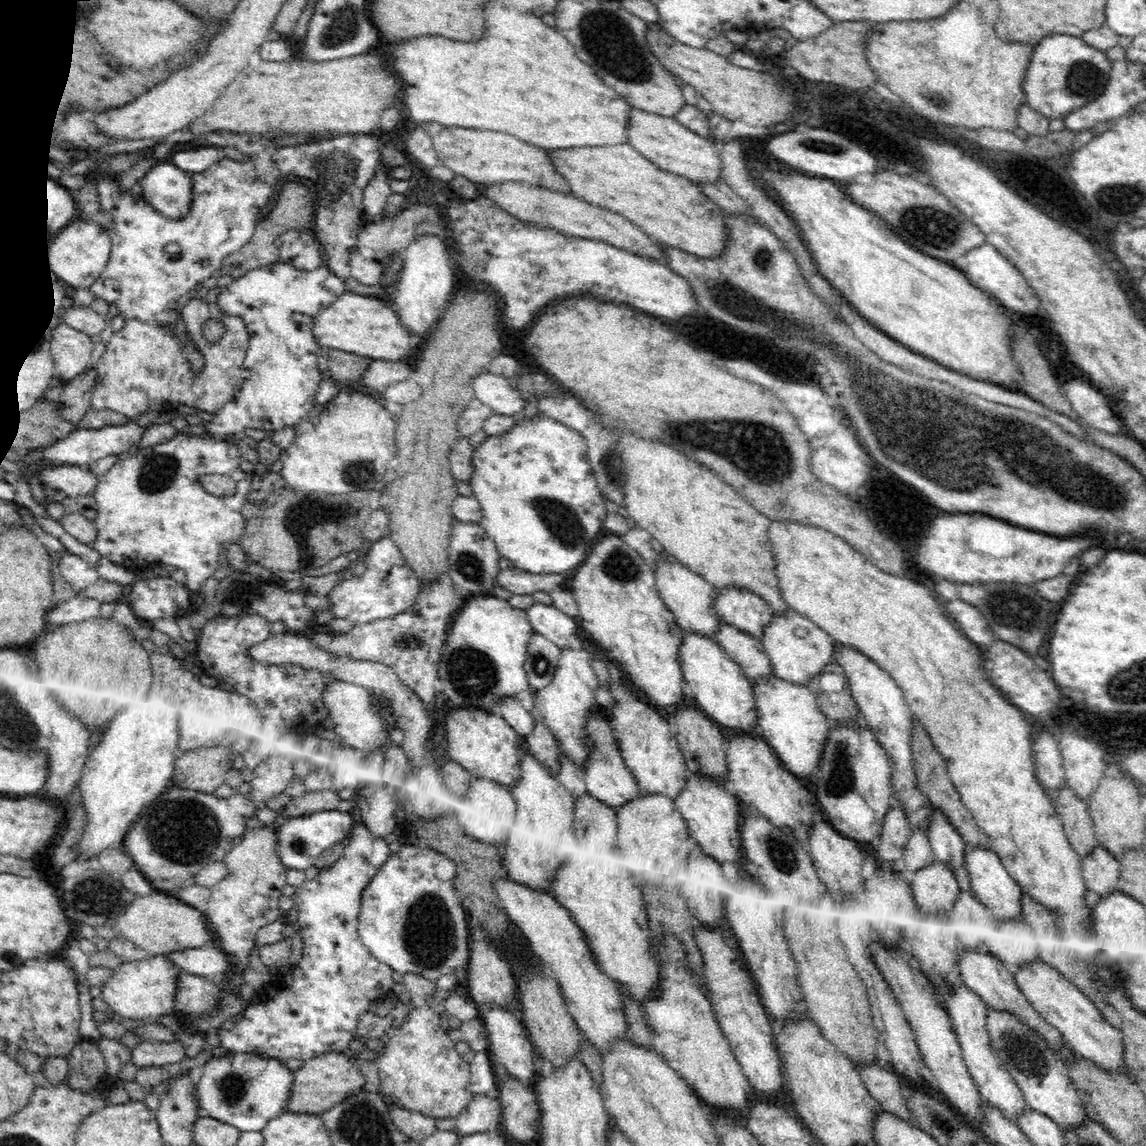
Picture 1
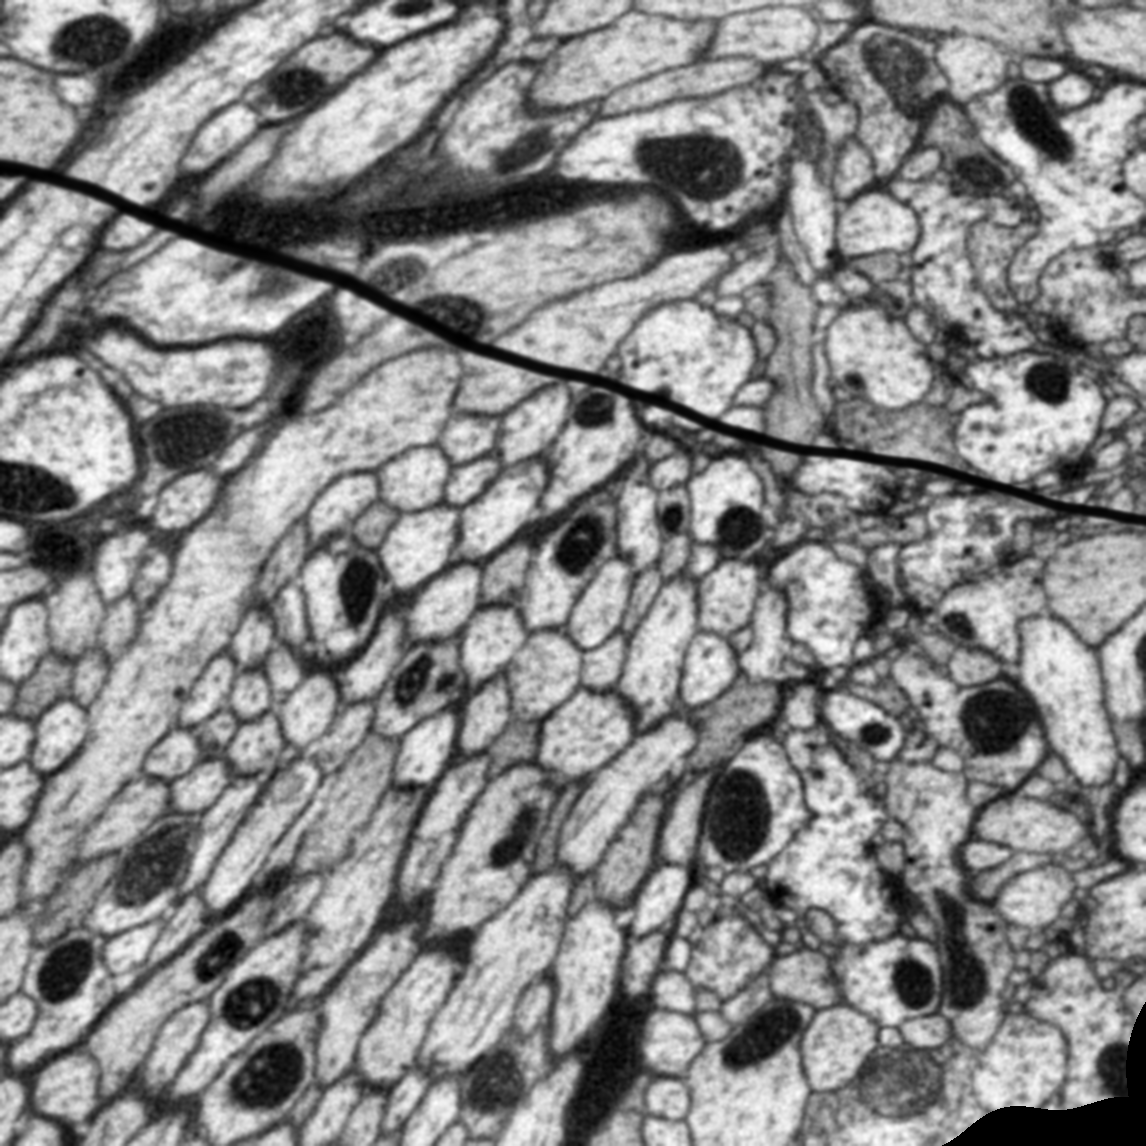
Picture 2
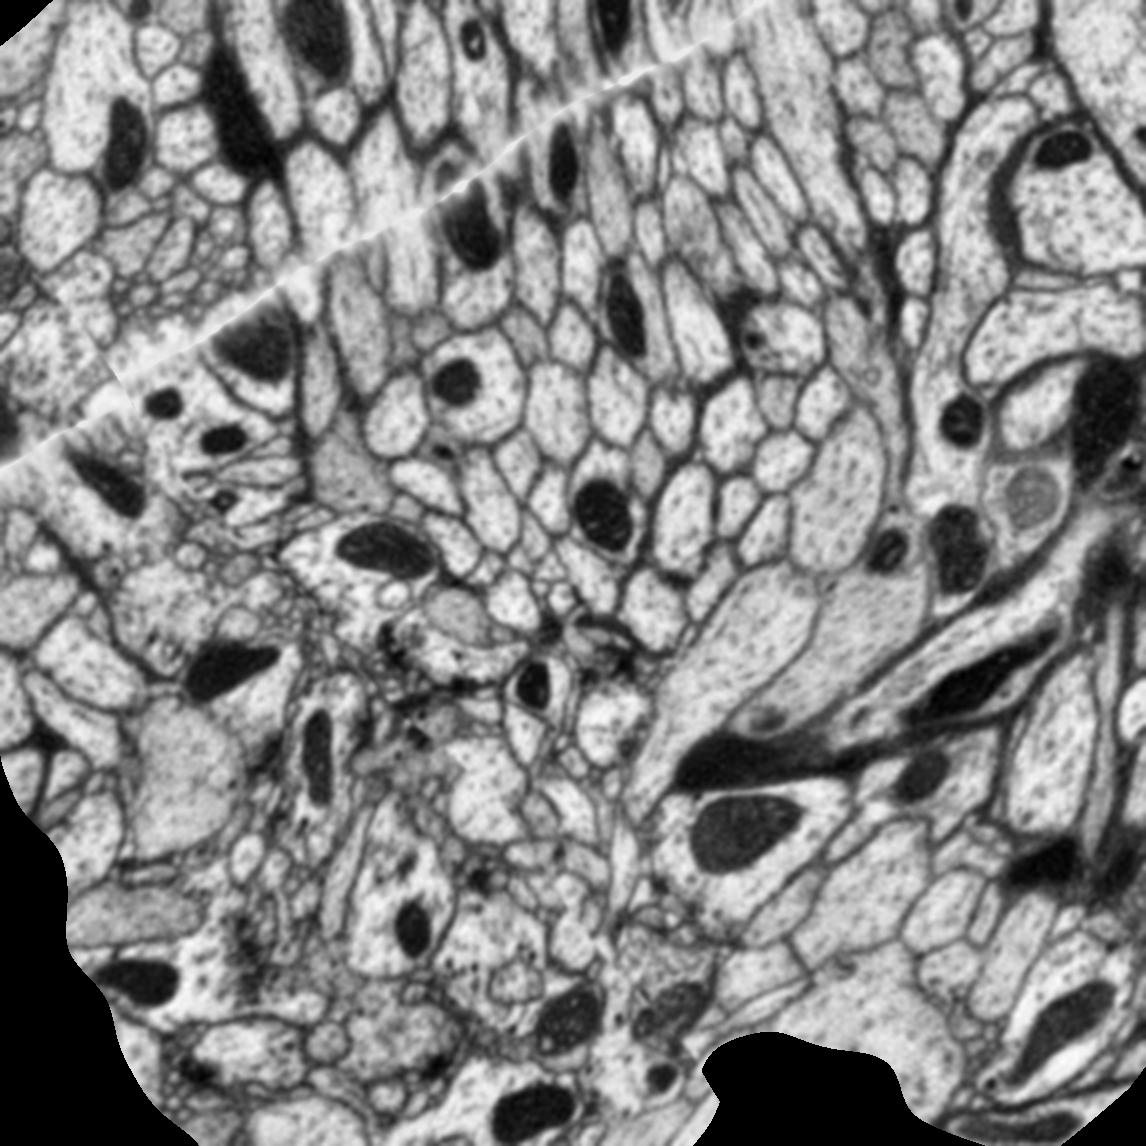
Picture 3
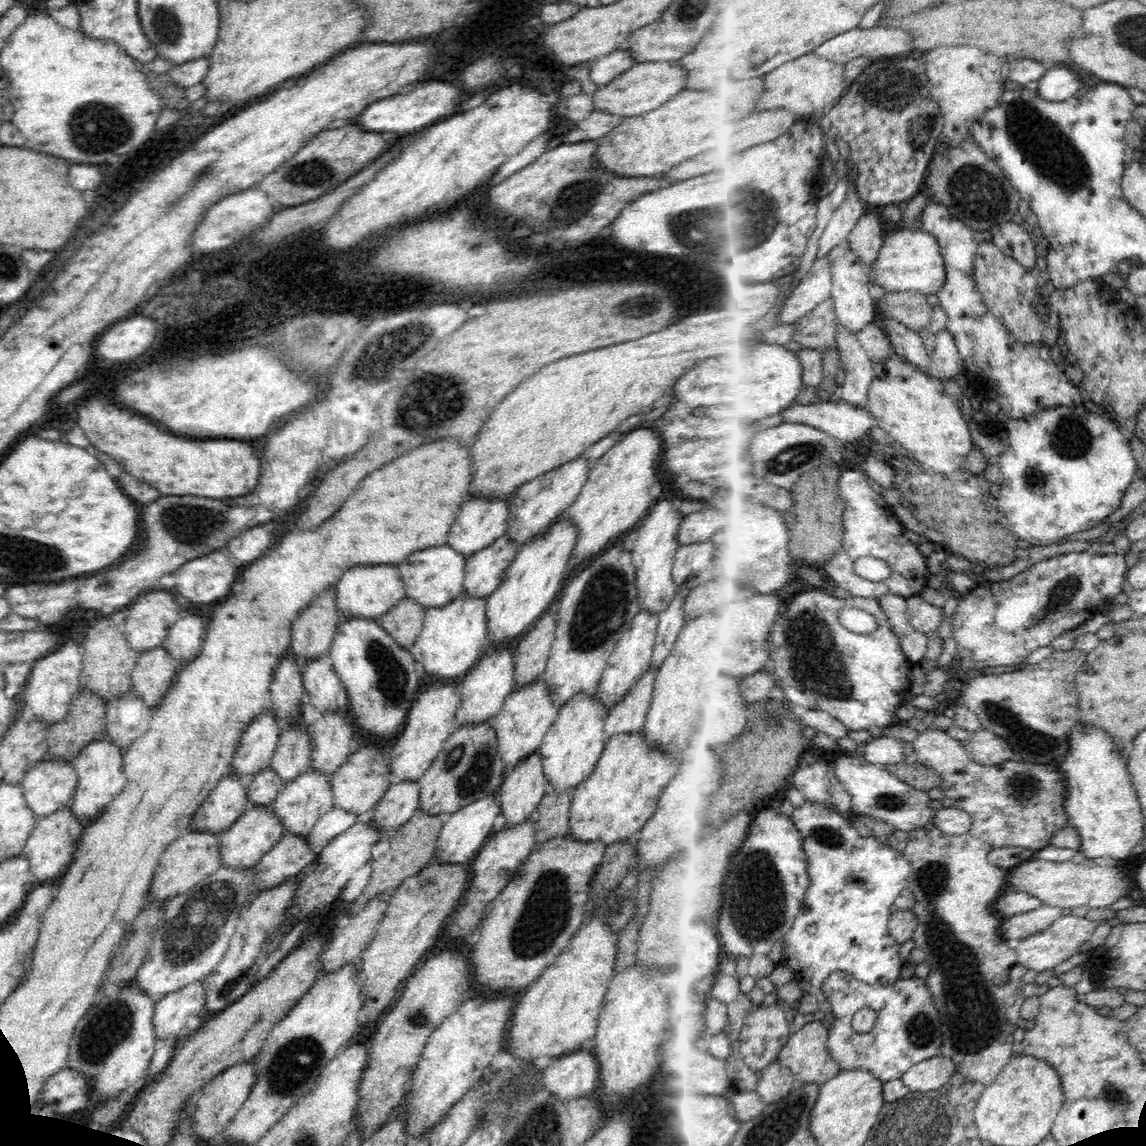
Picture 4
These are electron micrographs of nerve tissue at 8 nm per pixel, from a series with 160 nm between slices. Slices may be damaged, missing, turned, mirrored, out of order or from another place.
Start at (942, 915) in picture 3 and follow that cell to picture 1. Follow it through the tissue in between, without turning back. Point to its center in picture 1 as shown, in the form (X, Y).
(675, 149)

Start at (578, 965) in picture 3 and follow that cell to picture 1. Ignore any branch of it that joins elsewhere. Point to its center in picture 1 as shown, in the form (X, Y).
(353, 324)

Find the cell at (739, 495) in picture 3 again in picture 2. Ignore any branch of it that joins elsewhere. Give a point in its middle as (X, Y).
(466, 483)

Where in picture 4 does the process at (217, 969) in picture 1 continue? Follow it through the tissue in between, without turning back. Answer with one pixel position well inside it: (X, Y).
(1011, 904)

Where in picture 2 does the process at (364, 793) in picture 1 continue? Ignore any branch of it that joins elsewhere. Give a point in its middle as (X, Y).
(802, 711)

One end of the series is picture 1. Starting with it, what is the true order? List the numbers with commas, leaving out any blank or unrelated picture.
1, 2, 4, 3

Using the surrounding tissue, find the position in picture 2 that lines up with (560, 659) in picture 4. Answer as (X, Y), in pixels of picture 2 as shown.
(545, 566)

